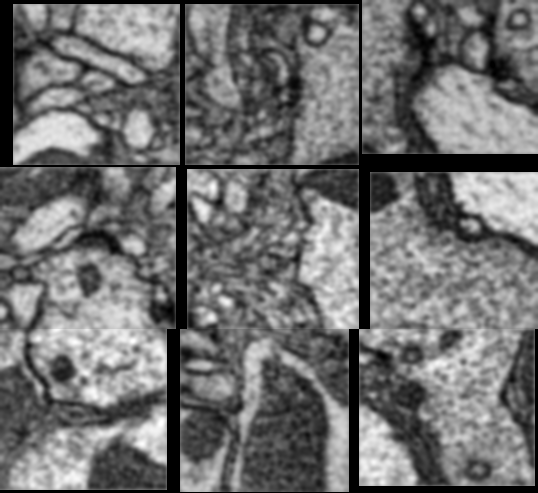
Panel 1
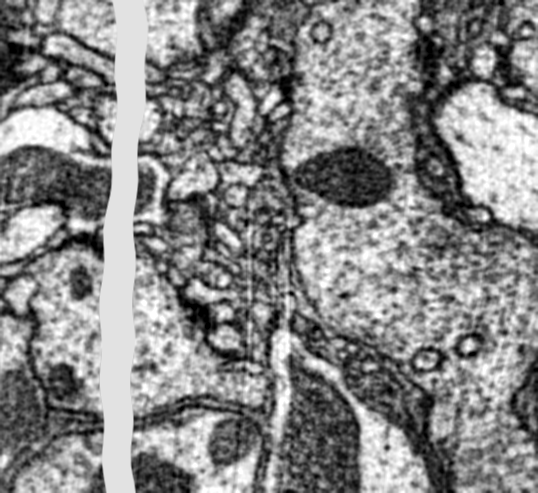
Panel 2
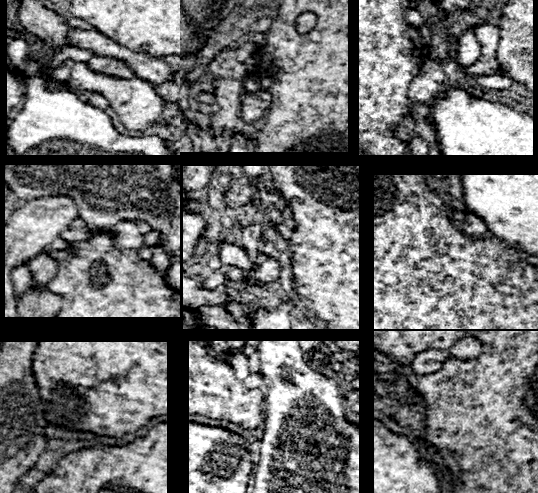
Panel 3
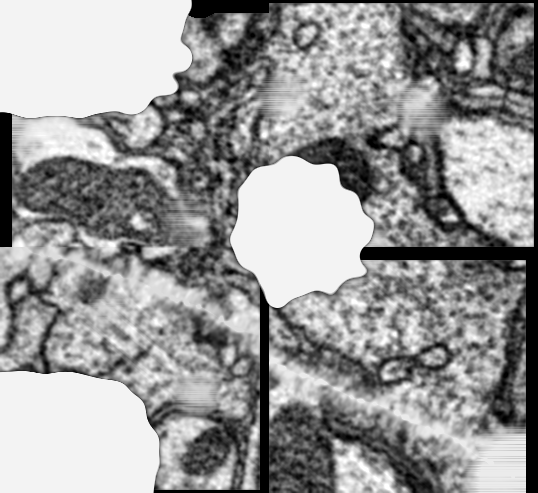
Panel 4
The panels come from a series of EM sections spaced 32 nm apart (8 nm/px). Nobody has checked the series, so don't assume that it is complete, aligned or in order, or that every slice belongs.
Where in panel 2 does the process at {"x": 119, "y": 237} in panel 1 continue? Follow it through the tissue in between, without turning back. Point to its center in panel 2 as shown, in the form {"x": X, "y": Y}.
{"x": 156, "y": 245}

